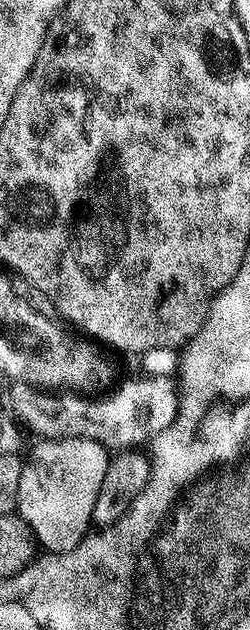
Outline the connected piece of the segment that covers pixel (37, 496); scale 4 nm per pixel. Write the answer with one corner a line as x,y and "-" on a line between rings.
91,439
38,441
22,465
17,514
34,531
35,540
47,552
70,551
88,533
96,493
104,481
107,448

